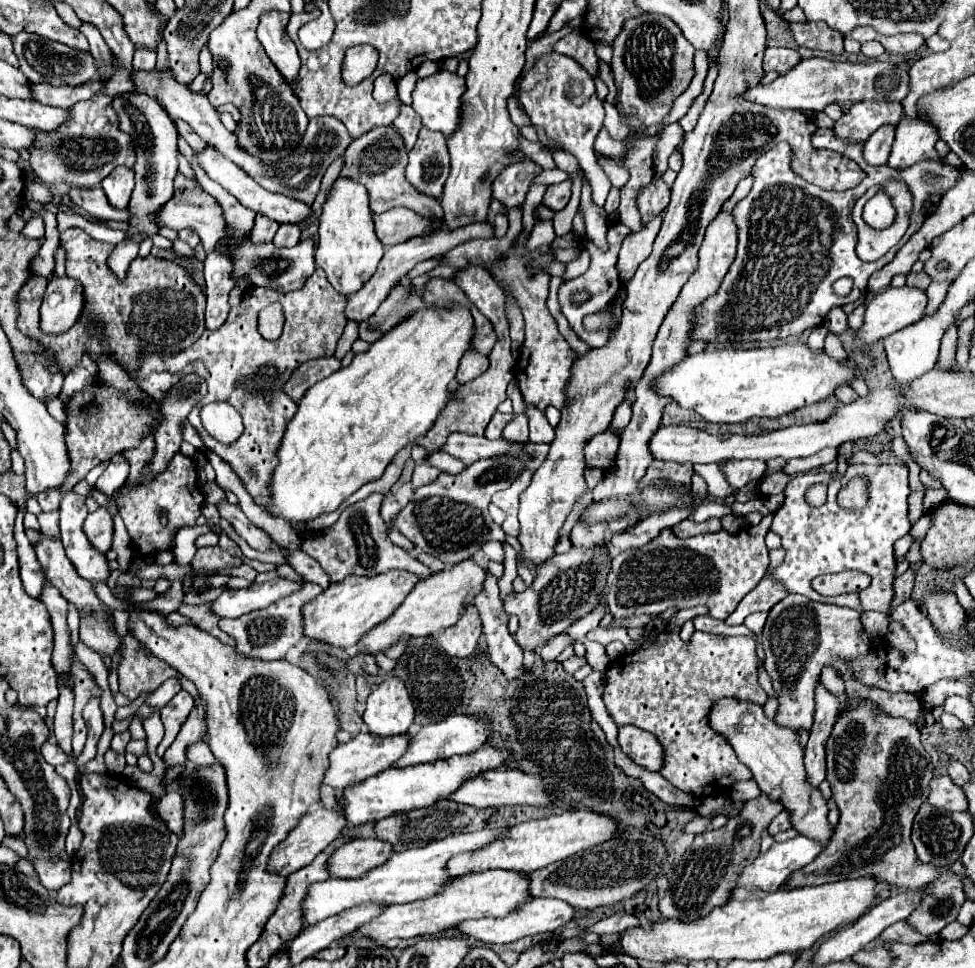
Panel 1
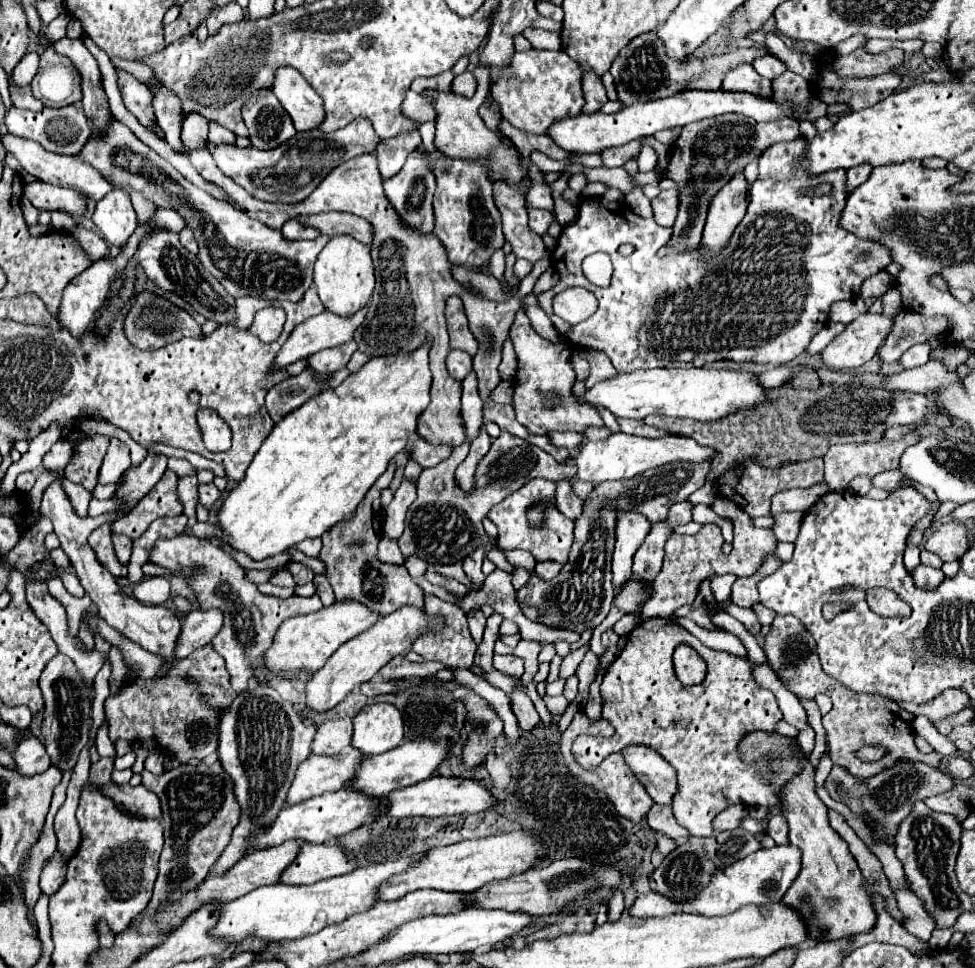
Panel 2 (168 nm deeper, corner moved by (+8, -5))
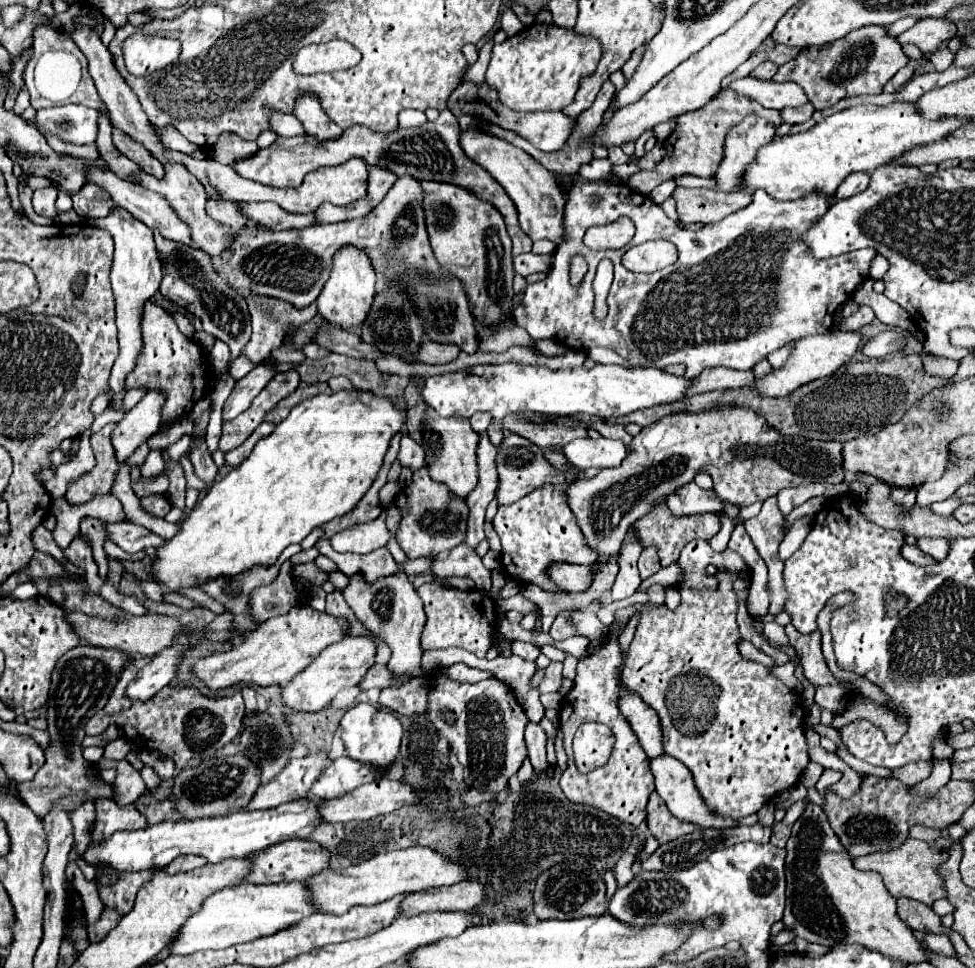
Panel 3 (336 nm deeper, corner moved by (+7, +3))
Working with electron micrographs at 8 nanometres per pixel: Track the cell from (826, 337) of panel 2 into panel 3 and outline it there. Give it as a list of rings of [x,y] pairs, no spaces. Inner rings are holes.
[[[789,343],[789,345],[785,345],[785,347],[781,347],[781,349],[773,351],[773,353],[769,353],[767,355],[767,361],[773,367],[781,367],[781,363],[785,363],[785,355],[789,355],[789,347],[793,347],[793,343]]]

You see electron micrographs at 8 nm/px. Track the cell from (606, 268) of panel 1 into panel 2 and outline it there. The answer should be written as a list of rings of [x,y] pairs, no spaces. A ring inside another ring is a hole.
[[[798,137],[798,139],[794,139],[794,141],[774,143],[774,145],[770,145],[770,147],[764,151],[764,155],[760,155],[760,161],[758,161],[758,163],[760,163],[760,173],[758,173],[758,179],[754,181],[754,185],[750,187],[750,201],[748,201],[746,215],[744,215],[744,219],[738,223],[738,227],[736,227],[736,231],[734,231],[734,235],[732,235],[732,239],[730,239],[730,245],[728,245],[716,259],[706,261],[706,263],[698,263],[698,251],[690,251],[690,253],[684,253],[684,255],[668,255],[668,257],[660,259],[660,257],[656,255],[656,251],[668,241],[668,235],[672,233],[670,229],[666,229],[666,227],[662,227],[662,225],[656,225],[654,219],[642,219],[642,217],[638,217],[638,215],[632,213],[632,209],[630,209],[628,205],[624,205],[622,201],[606,203],[606,201],[600,199],[600,197],[584,199],[584,201],[578,205],[578,215],[576,215],[576,219],[562,229],[562,233],[560,233],[560,237],[558,237],[558,245],[556,245],[556,249],[552,251],[552,263],[556,263],[554,267],[556,267],[556,271],[560,273],[560,281],[558,281],[550,291],[538,295],[540,307],[548,313],[548,317],[550,317],[552,323],[554,323],[554,327],[556,327],[570,343],[574,343],[574,345],[578,345],[578,347],[592,347],[592,349],[604,351],[604,353],[610,357],[610,361],[612,361],[612,365],[616,367],[618,373],[630,373],[630,371],[634,371],[634,369],[668,367],[672,361],[692,361],[696,367],[704,367],[706,363],[716,361],[716,359],[754,361],[754,363],[776,363],[776,365],[782,365],[782,363],[792,361],[794,357],[798,357],[798,355],[808,347],[808,343],[812,341],[812,337],[824,327],[828,309],[830,309],[830,305],[832,305],[834,301],[858,297],[858,291],[860,291],[862,281],[868,279],[870,275],[882,271],[884,267],[888,267],[888,265],[892,263],[892,255],[890,255],[890,249],[888,249],[886,245],[882,245],[882,243],[878,243],[878,241],[876,241],[876,243],[868,243],[868,241],[864,241],[864,239],[854,237],[852,233],[844,233],[844,229],[840,227],[840,223],[838,223],[838,221],[840,221],[840,213],[842,213],[844,203],[846,203],[846,199],[848,199],[848,191],[846,191],[846,171],[844,171],[844,169],[828,171],[828,175],[824,175],[824,177],[820,177],[820,179],[816,181],[816,183],[824,183],[824,181],[826,181],[826,183],[834,183],[834,189],[832,189],[830,195],[822,195],[822,197],[812,195],[812,197],[810,197],[810,195],[798,195],[798,193],[796,193],[798,187],[806,187],[806,185],[800,185],[800,181],[792,179],[792,169],[794,169],[796,159],[798,159],[798,161],[804,159],[804,153],[808,151],[808,145],[810,145],[808,139]],[[620,243],[632,243],[632,245],[636,247],[636,251],[634,251],[630,257],[622,257],[622,255],[618,255]],[[596,251],[604,251],[604,253],[608,253],[610,259],[612,259],[614,273],[612,273],[612,281],[610,281],[608,287],[596,287],[596,285],[592,285],[592,283],[584,277],[584,273],[582,273],[582,267],[580,267],[580,265],[582,265],[582,259],[588,257],[588,255],[592,255],[592,253],[596,253]],[[856,251],[872,251],[872,259],[866,259],[862,265],[858,265]],[[572,285],[582,285],[582,287],[586,287],[586,289],[592,291],[592,293],[596,295],[596,299],[598,299],[598,311],[596,311],[592,317],[588,317],[586,321],[578,323],[578,325],[570,325],[570,323],[566,323],[566,321],[562,321],[562,319],[556,317],[554,311],[552,311],[552,299],[554,299],[554,295],[558,295],[560,291],[564,291],[564,289],[568,289],[568,287],[572,287]],[[628,325],[634,325],[634,327],[636,327],[638,355],[636,355],[636,353],[628,353],[628,343],[626,343]]]

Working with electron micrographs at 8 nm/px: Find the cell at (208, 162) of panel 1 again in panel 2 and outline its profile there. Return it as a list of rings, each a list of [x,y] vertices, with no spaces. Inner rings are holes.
[[[328,211],[318,215],[298,215],[296,217],[304,227],[312,227],[320,231],[322,235],[334,235],[334,233],[348,233],[356,239],[362,239],[362,243],[372,243],[374,227],[366,219],[360,219],[352,213],[340,213],[340,211]]]

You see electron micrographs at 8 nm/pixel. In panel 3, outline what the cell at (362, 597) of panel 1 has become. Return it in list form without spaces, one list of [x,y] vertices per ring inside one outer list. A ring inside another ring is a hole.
[[[297,607],[289,611],[289,615],[279,615],[267,619],[253,633],[249,633],[241,643],[233,645],[233,649],[225,653],[213,653],[205,659],[199,659],[191,673],[201,679],[207,689],[219,691],[237,683],[247,685],[285,685],[293,675],[301,673],[325,647],[337,643],[347,633],[347,623],[343,619],[335,619],[327,613],[315,613],[311,607]]]

